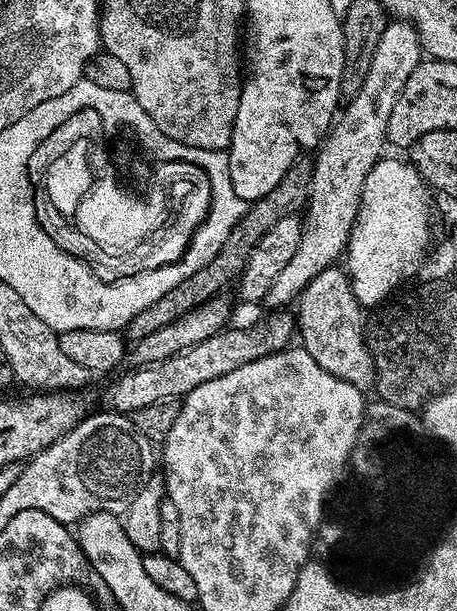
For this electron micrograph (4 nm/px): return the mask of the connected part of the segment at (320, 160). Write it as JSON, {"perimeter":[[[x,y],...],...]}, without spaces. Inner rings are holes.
{"perimeter":[[[389,21],[378,40],[378,48],[374,48],[374,60],[370,60],[370,72],[366,72],[366,80],[362,80],[358,96],[347,99],[345,106],[348,107],[339,111],[326,137],[315,151],[312,188],[306,213],[302,218],[303,233],[300,235],[300,243],[294,256],[290,256],[290,264],[286,264],[286,268],[282,268],[282,272],[278,272],[278,276],[274,276],[268,286],[263,300],[265,307],[291,307],[299,299],[306,284],[310,284],[310,280],[314,280],[318,272],[333,265],[339,254],[341,257],[345,253],[348,236],[360,207],[362,184],[366,184],[370,168],[374,168],[374,164],[380,161],[386,150],[386,124],[390,124],[390,112],[394,112],[394,104],[398,104],[398,96],[402,96],[402,88],[406,88],[406,80],[410,80],[410,72],[414,72],[421,61],[419,33],[412,23]]]}

